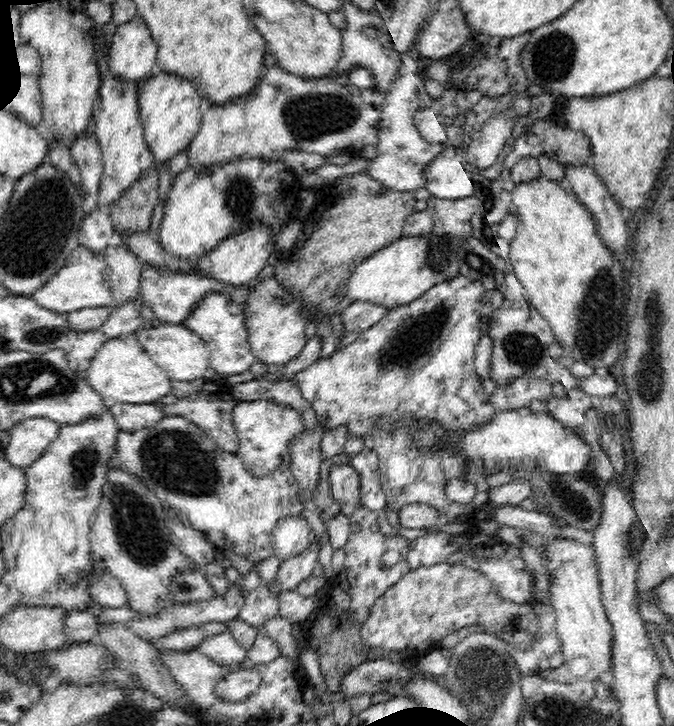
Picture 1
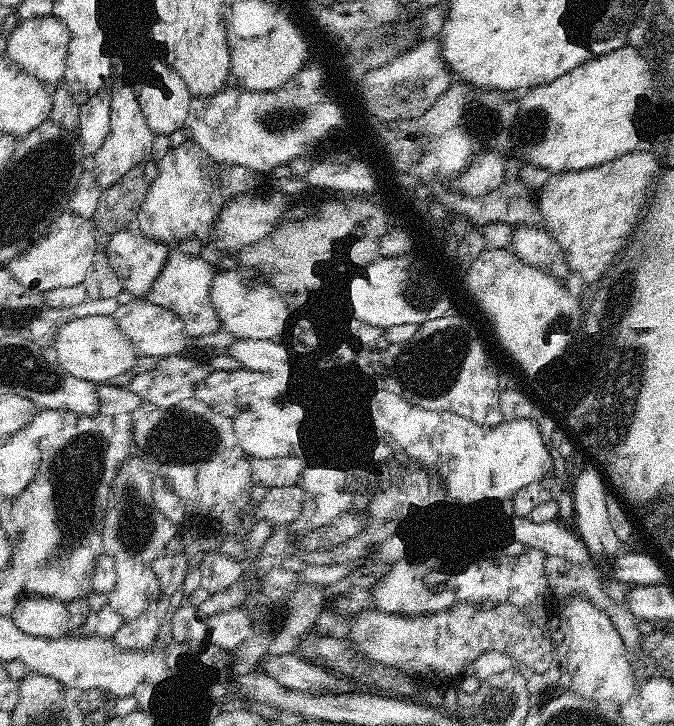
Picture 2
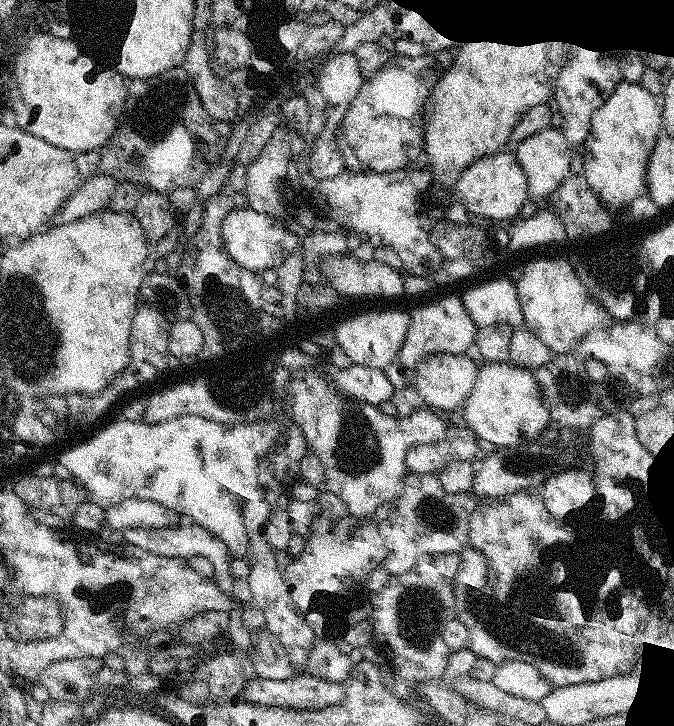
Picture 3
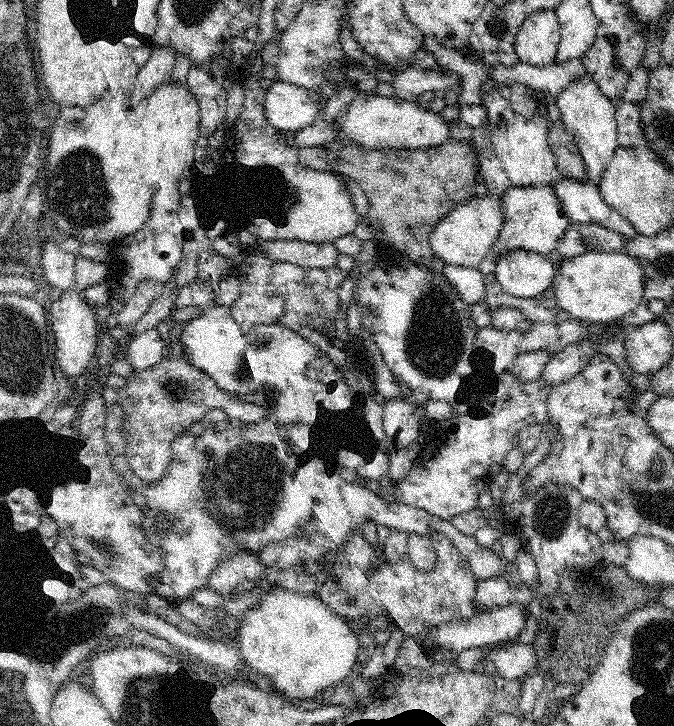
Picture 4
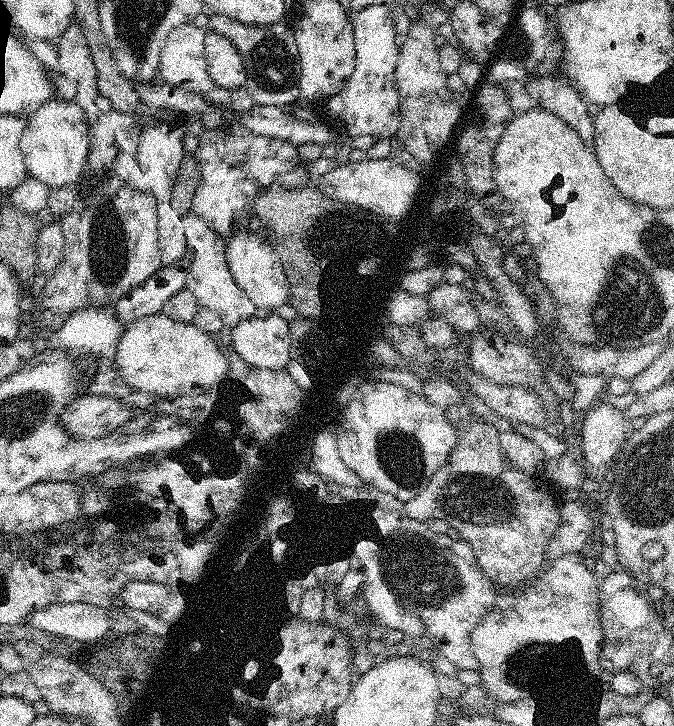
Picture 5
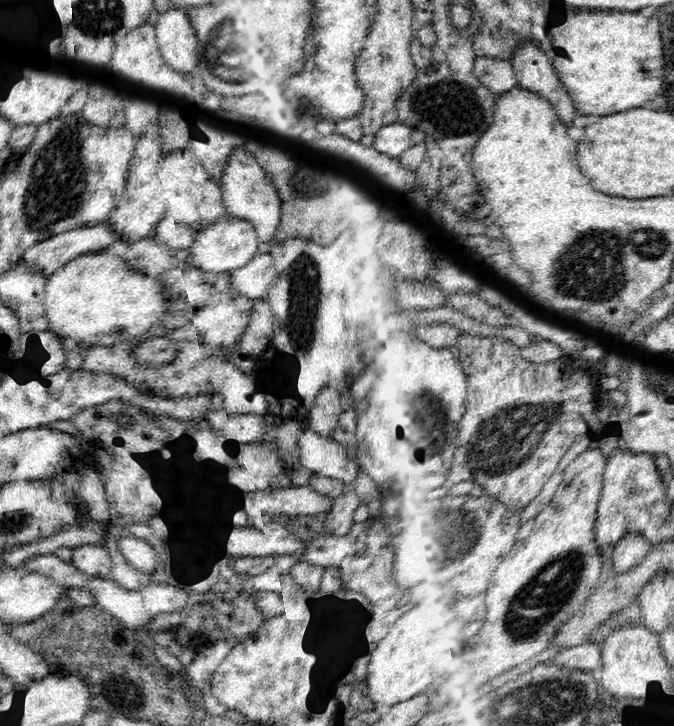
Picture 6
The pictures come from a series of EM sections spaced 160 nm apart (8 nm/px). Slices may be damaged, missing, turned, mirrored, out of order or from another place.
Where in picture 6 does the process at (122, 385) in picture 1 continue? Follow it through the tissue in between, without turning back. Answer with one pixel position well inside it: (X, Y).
(90, 303)

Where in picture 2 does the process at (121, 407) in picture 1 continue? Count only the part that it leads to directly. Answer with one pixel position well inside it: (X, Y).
(115, 402)

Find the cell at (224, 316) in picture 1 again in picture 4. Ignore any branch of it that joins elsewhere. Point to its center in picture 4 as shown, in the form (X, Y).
(533, 217)

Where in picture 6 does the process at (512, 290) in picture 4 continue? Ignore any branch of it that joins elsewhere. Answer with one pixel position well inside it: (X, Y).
(224, 246)

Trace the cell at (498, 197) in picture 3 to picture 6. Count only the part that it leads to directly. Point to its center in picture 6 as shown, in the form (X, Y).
(177, 39)

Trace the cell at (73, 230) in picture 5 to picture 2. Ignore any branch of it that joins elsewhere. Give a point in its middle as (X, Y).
(60, 260)

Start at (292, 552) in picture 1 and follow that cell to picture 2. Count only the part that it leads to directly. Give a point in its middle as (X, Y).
(282, 504)

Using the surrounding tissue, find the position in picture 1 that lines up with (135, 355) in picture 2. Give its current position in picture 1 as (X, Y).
(165, 375)

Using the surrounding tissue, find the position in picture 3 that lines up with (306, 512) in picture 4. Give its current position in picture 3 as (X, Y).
(165, 624)

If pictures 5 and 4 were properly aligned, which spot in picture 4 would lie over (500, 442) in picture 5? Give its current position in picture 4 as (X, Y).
(157, 329)

